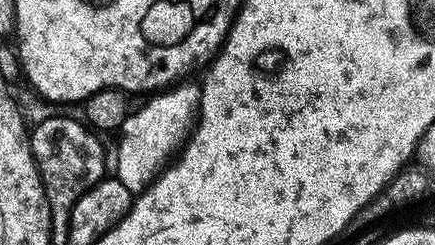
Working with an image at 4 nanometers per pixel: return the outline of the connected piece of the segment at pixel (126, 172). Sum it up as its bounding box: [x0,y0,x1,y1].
[114,81,200,193]

